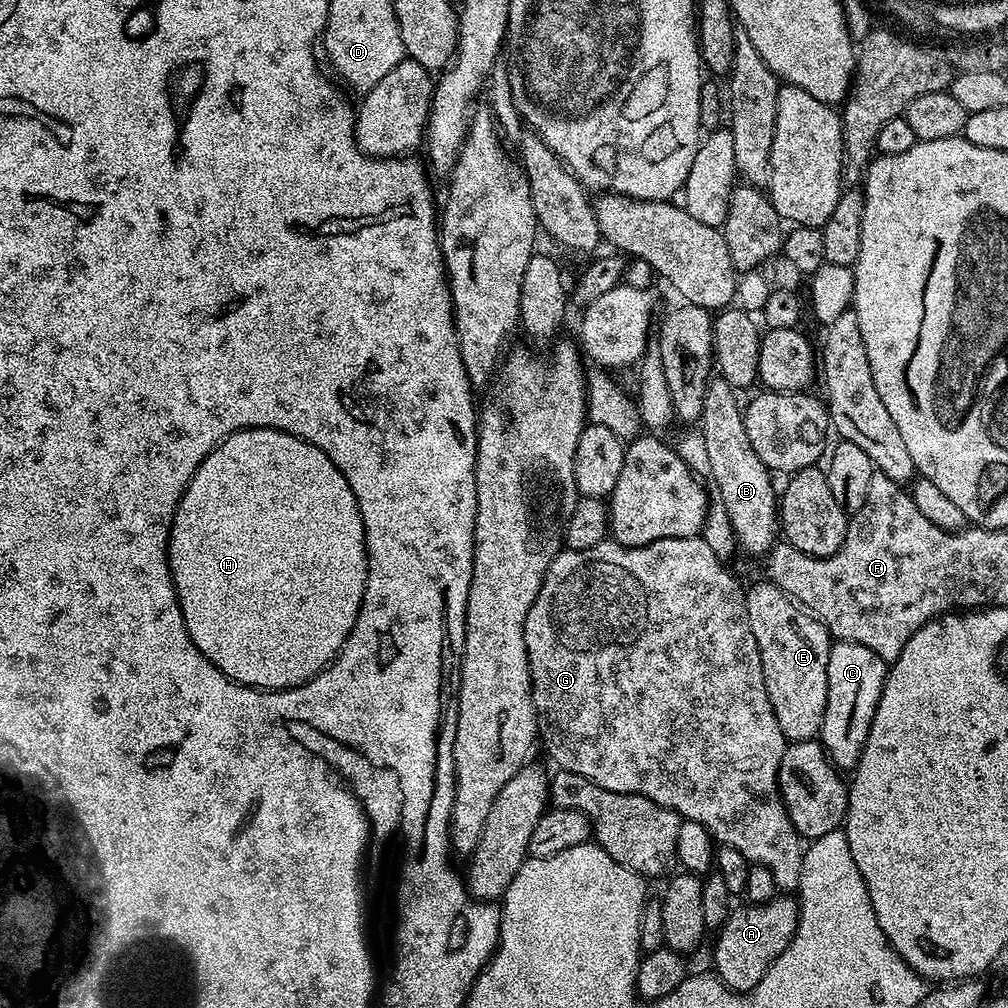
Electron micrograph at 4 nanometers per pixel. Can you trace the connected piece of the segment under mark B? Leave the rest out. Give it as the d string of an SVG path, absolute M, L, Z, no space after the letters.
M709 379L702 398L698 431L706 442L711 483L722 494L739 551L749 557L763 557L778 540L778 488L772 485L773 473L764 465L762 458L754 454L750 438L746 438L742 404L736 401L736 396L737 389L732 388L730 382Z

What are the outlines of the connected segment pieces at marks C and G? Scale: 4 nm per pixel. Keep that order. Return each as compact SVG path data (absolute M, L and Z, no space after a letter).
M836 640L833 643L826 666L826 710L818 739L837 769L855 769L860 761L866 738L870 734L870 726L874 722L874 714L878 710L878 702L882 698L888 669L889 665L878 658L878 654L870 650L870 646L845 640Z
M701 535L655 540L637 548L627 548L606 538L598 546L590 546L590 550L559 552L546 570L546 578L538 590L538 598L534 598L534 606L530 606L530 614L526 614L524 627L536 731L539 743L544 743L557 769L582 774L582 778L618 794L645 796L674 810L685 820L706 826L717 845L734 846L734 850L746 857L749 864L766 866L766 870L774 876L777 889L792 890L800 883L804 848L802 837L786 814L778 786L778 766L782 762L786 741L766 694L762 658L758 642L754 634L750 634L744 605L745 589L742 584L740 588L739 583L741 581L733 575L729 565L714 556Z

